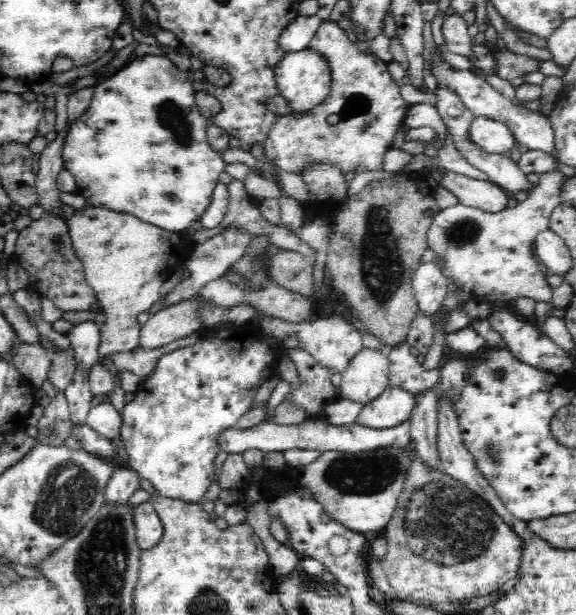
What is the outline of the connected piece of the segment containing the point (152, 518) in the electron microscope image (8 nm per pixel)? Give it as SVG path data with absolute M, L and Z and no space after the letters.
M148 501L132 506L132 524L134 524L134 536L139 542L140 551L144 551L152 545L156 545L156 541L160 541L162 522Z

